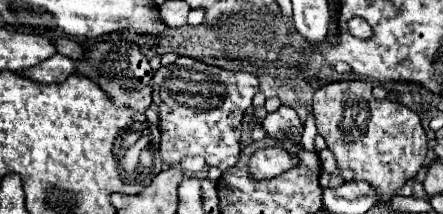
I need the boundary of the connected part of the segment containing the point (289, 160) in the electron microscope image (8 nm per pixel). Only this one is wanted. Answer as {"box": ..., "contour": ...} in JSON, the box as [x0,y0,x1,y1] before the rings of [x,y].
{"box":[250,146,298,180],"contour":[[[280,146],[264,148],[264,150],[258,150],[250,158],[250,176],[252,176],[252,180],[276,178],[276,176],[288,172],[290,168],[294,168],[296,164],[298,164],[296,154],[292,154]]]}

